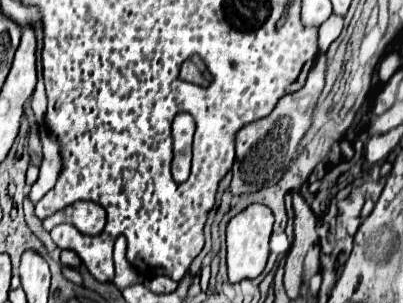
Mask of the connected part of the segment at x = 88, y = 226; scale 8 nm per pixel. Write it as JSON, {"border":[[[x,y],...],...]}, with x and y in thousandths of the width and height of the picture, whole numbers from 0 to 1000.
{"border":[[[194,663],[104,729],[107,749],[129,756],[149,736],[181,739],[203,769],[243,776],[263,736],[263,696],[228,663]]]}

